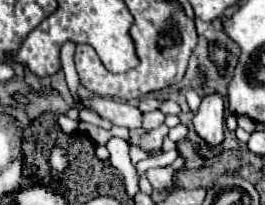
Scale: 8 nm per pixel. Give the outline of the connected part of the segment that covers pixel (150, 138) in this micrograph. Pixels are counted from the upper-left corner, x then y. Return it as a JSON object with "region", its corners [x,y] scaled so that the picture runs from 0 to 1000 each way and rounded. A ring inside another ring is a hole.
{"region":[[[608,610],[608,620],[592,620],[592,629],[577,629],[577,639],[547,639],[547,629],[502,629],[494,639],[494,698],[509,698],[517,717],[532,717],[540,737],[570,737],[570,727],[592,727],[592,717],[608,717],[608,688],[615,688],[615,668],[630,659],[630,610]]]}

